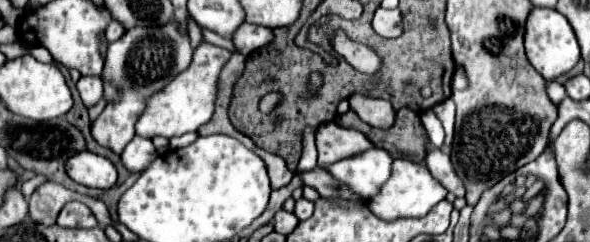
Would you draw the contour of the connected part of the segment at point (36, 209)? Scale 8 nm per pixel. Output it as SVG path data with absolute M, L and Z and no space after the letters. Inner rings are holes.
M45 183L41 185L29 199L29 215L35 223L47 223L55 225L55 219L59 215L59 211L63 209L65 203L69 201L81 201L85 203L89 209L93 205L93 199L87 195L79 195L75 191L67 191L67 187L59 185L59 183Z

